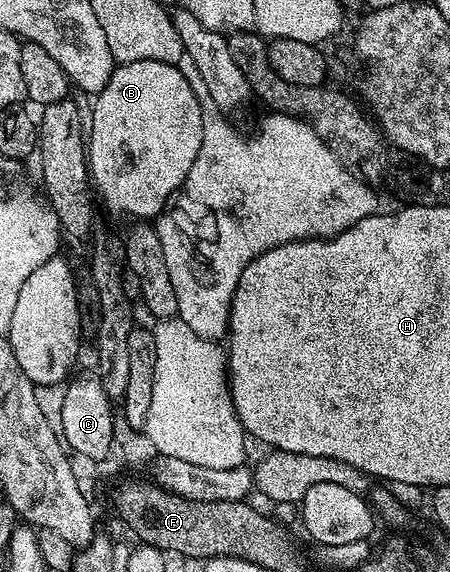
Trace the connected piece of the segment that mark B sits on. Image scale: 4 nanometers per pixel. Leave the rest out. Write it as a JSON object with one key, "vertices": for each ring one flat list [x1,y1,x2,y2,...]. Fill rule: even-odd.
{"vertices":[[141,60,140,62,128,62,118,64,115,67,112,78,108,78,108,86,93,97,94,109,88,112,88,163,90,165,90,179,95,193,106,203,106,208,110,212,115,212,118,216,135,216,133,219,138,222,150,222,162,215,164,209,171,203,172,197,181,189,188,178,188,170,192,170,192,162,196,162,196,154,200,154,200,142,202,141,202,126,204,115,202,116,202,104,198,101,198,96,194,93,194,88,190,85,188,77,182,73,183,69,177,64,168,62,156,62,155,60]]}

